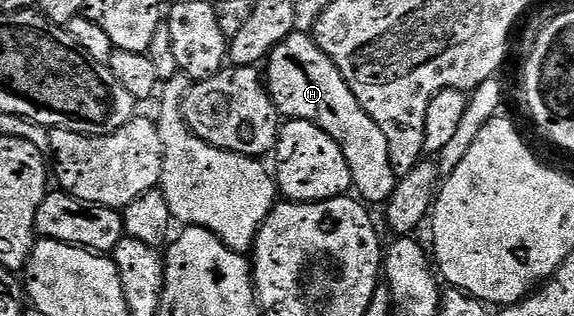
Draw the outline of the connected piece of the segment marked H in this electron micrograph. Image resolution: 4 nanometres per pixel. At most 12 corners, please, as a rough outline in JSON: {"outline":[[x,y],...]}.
{"outline":[[312,35],[275,46],[263,79],[282,117],[339,142],[352,191],[399,179],[383,130]]}

